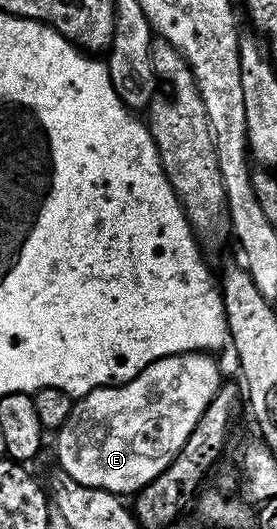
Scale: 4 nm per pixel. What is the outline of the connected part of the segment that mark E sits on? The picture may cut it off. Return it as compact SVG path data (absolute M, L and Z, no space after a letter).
M206 352L164 356L148 364L148 368L141 370L132 380L116 386L101 386L77 399L68 420L56 432L57 465L65 474L72 476L72 480L88 488L100 488L119 496L137 495L172 464L180 448L184 448L188 436L192 436L196 420L204 416L204 408L212 404L212 396L216 396L222 387L224 375L210 358L213 357Z

